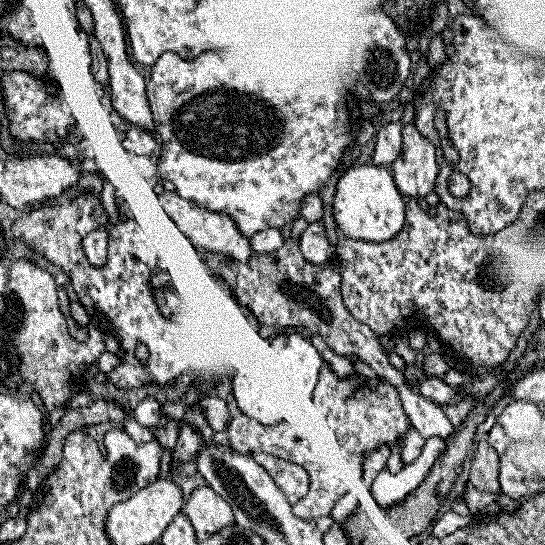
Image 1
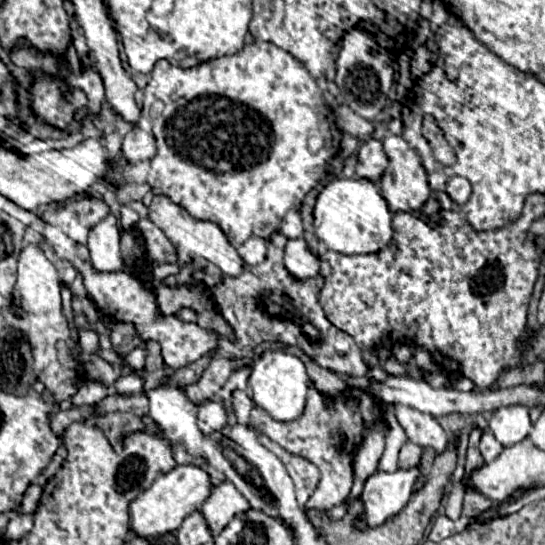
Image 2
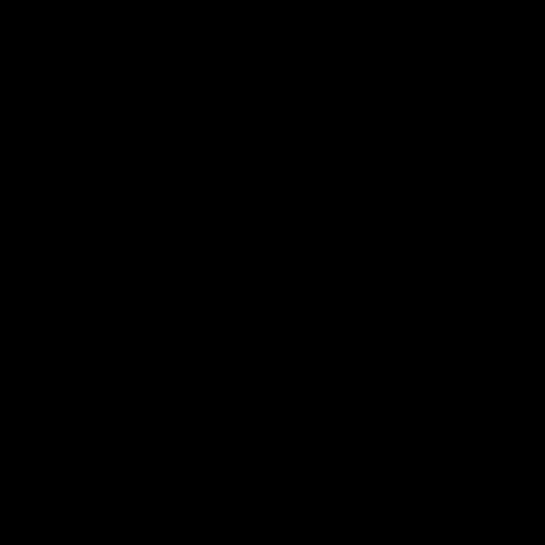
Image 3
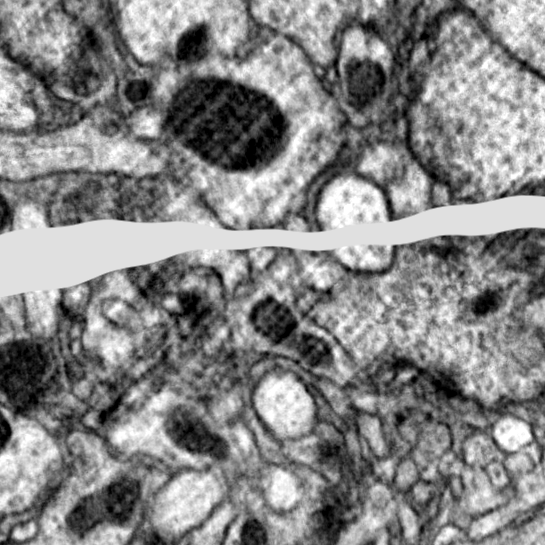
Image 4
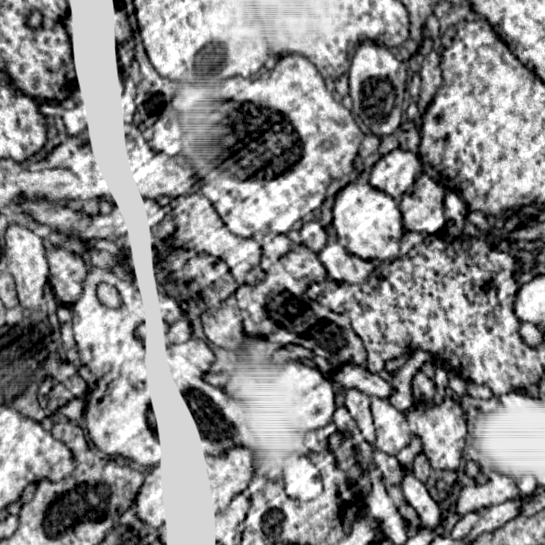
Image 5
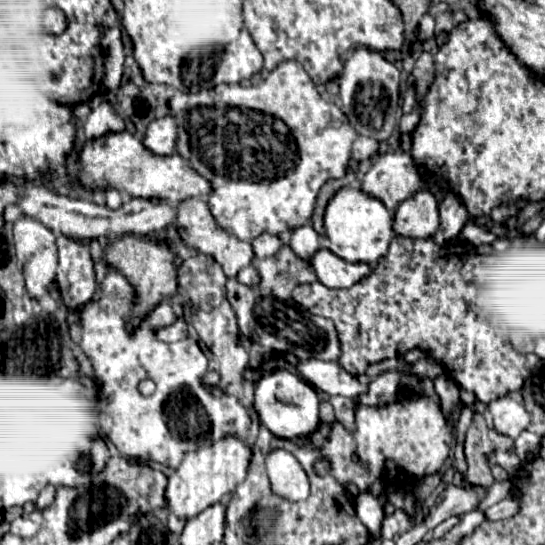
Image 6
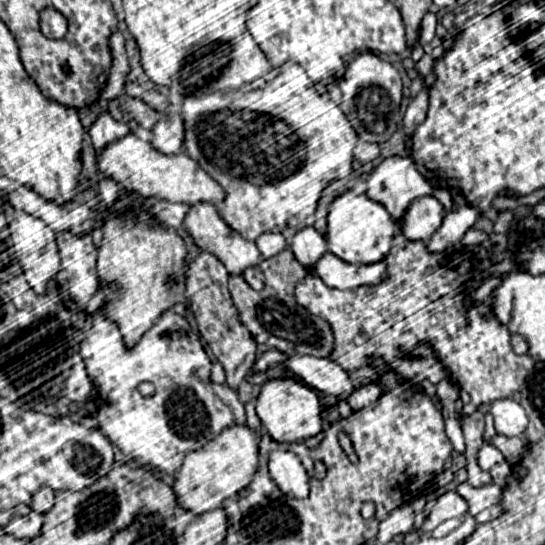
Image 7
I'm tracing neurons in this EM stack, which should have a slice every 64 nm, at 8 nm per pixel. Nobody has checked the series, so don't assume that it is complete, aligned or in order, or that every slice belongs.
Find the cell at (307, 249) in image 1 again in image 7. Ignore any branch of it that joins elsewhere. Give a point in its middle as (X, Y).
(335, 272)

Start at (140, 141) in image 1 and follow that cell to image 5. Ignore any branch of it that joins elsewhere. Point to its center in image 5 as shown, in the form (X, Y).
(169, 136)

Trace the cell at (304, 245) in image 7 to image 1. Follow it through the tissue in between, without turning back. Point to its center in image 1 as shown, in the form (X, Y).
(312, 210)

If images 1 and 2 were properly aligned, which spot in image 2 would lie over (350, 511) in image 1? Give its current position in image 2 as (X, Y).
(353, 509)

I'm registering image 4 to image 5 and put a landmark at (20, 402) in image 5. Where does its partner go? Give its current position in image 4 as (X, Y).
(34, 411)

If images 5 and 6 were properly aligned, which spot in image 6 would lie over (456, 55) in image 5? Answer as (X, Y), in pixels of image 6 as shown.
(448, 56)

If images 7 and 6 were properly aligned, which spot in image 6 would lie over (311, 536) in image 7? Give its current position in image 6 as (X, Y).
(311, 536)

